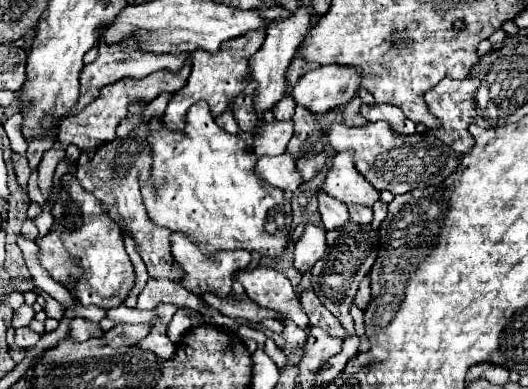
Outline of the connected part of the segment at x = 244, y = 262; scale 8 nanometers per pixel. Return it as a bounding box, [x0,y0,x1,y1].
[171,233,251,297]

